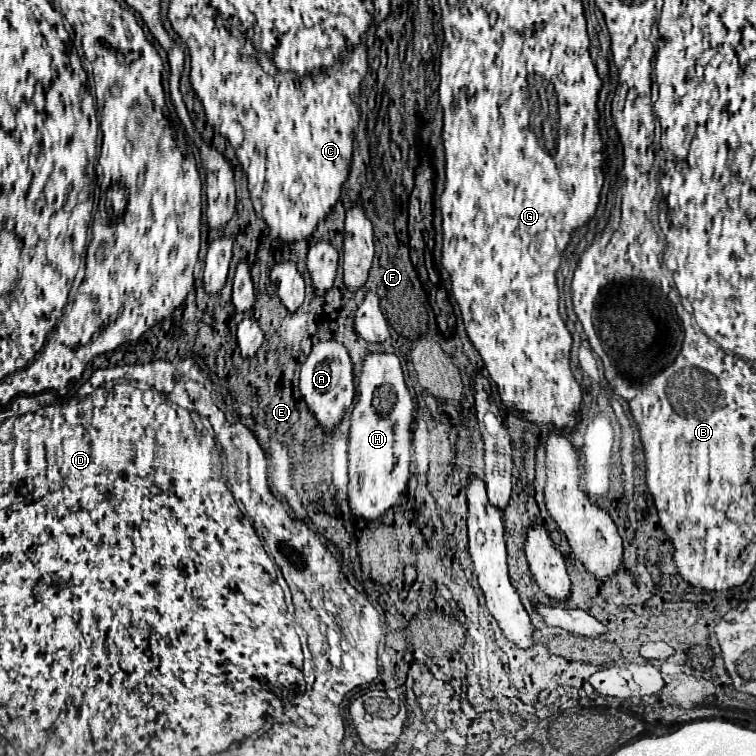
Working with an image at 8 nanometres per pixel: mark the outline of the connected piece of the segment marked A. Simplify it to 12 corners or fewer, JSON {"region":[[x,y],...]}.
{"region":[[339,341],[315,343],[301,397],[323,431],[353,403],[353,365]]}

